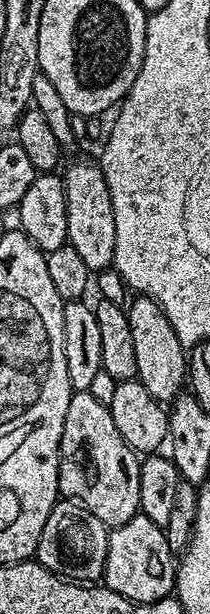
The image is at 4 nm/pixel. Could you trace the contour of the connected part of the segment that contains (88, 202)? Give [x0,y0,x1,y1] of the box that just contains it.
[63,160,115,270]

